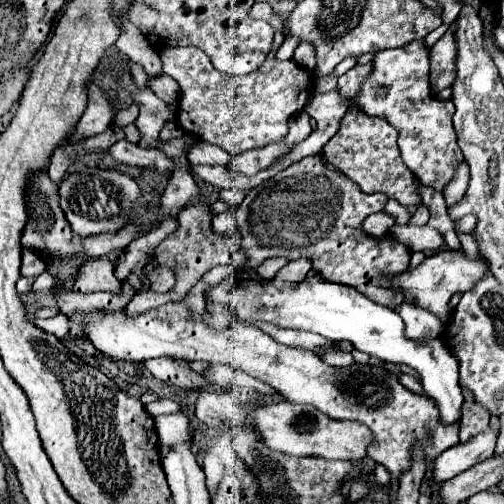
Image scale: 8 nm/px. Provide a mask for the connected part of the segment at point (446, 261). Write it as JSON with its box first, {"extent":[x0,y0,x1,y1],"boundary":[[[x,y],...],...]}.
{"extent":[391,251,487,327],"boundary":[[[437,251],[435,255],[427,257],[419,267],[407,269],[391,279],[391,289],[397,293],[403,293],[403,297],[409,303],[415,303],[421,309],[427,309],[435,317],[441,319],[443,327],[449,325],[453,312],[449,310],[451,295],[455,293],[465,293],[471,291],[471,287],[485,275],[487,271],[487,261],[473,261],[467,259],[465,253],[461,251]]]}

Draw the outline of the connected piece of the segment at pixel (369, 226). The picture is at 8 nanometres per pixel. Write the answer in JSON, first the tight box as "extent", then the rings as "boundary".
{"extent":[365,211,395,235],"boundary":[[[381,211],[381,213],[375,213],[375,215],[369,215],[367,219],[365,219],[365,231],[369,231],[369,235],[385,235],[385,231],[389,229],[389,227],[393,227],[395,225],[395,217],[393,215],[389,215],[389,213],[385,213],[385,211]]]}

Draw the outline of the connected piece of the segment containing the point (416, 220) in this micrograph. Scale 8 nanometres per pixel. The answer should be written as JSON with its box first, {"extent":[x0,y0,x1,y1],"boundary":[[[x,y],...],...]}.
{"extent":[409,205,429,225],"boundary":[[[419,205],[415,211],[413,211],[413,215],[411,215],[411,219],[409,219],[409,223],[411,225],[427,225],[427,221],[429,221],[429,209],[427,207],[423,207],[423,205]]]}

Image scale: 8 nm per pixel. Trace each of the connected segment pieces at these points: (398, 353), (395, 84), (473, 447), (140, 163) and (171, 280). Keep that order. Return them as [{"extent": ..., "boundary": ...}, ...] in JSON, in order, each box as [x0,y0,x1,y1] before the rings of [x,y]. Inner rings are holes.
[{"extent":[199,272,463,425],"boundary":[[[246,272],[224,279],[219,285],[207,289],[211,303],[207,303],[207,313],[199,319],[207,321],[207,325],[221,331],[223,327],[229,327],[233,323],[233,315],[227,311],[227,303],[235,303],[239,309],[239,319],[245,319],[249,323],[261,319],[285,329],[313,331],[337,343],[349,341],[355,349],[375,355],[387,363],[397,365],[397,361],[401,361],[413,367],[421,375],[425,393],[437,403],[443,423],[451,425],[461,419],[463,395],[459,387],[459,361],[455,359],[455,355],[451,355],[451,349],[447,347],[447,343],[443,343],[441,337],[429,343],[419,343],[409,339],[405,335],[405,323],[397,311],[367,299],[359,291],[351,291],[351,287],[339,287],[339,283],[327,283],[325,279],[319,279],[319,275],[307,277],[297,289],[283,289],[283,291],[277,291],[271,281],[267,281],[267,287],[263,287],[263,283],[265,281],[261,281],[258,276]],[[237,280],[241,281],[239,291],[234,283]]]},{"extent":[355,39,463,191],"boundary":[[[425,39],[411,41],[397,49],[379,51],[373,59],[373,73],[363,83],[363,89],[359,97],[355,99],[359,107],[371,115],[371,117],[385,117],[397,131],[399,131],[399,149],[405,165],[417,173],[423,185],[433,187],[435,191],[443,191],[445,183],[451,181],[451,175],[455,167],[463,161],[463,153],[457,145],[457,135],[451,123],[451,117],[455,113],[455,107],[451,101],[439,101],[429,95],[429,47],[425,45]]]},{"extent":[435,429,499,481],"boundary":[[[487,429],[475,437],[471,437],[467,443],[459,443],[443,451],[435,459],[435,479],[447,481],[455,475],[471,469],[473,465],[489,459],[495,451],[495,443],[499,437],[499,429]]]},{"extent":[109,139,173,173],"boundary":[[[121,139],[117,143],[113,143],[109,147],[109,155],[113,159],[117,159],[119,163],[125,163],[125,165],[133,165],[133,167],[143,167],[143,169],[149,169],[149,167],[155,167],[159,173],[173,173],[173,159],[169,159],[163,151],[159,149],[143,149],[135,143],[129,143],[127,139]]]},{"extent":[147,267,175,293],"boundary":[[[159,267],[157,271],[149,273],[147,277],[149,277],[151,289],[153,289],[155,293],[167,293],[167,291],[171,291],[173,285],[175,285],[175,271],[169,269],[169,267]]]}]

